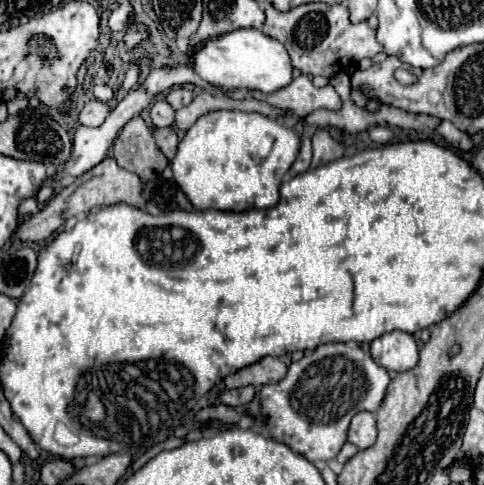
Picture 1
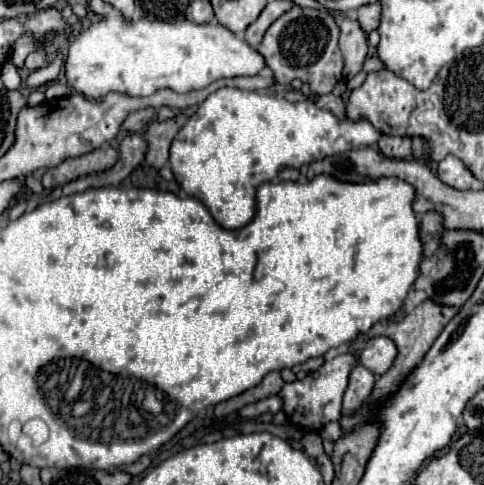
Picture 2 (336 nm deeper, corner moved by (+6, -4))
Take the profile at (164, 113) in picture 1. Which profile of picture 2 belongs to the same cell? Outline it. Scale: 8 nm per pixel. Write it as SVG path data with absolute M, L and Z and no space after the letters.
M129 134L123 138L121 142L121 150L119 150L119 162L101 174L91 174L91 176L81 176L65 186L55 188L51 194L47 194L43 198L43 202L51 202L51 200L59 200L63 196L73 196L79 192L85 192L89 188L107 188L107 186L119 186L143 160L147 154L147 140L143 134Z

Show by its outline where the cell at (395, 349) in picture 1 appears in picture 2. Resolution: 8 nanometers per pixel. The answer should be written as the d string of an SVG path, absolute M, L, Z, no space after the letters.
M375 336L361 350L359 362L365 368L369 368L375 376L381 376L391 368L395 356L397 356L397 346L393 344L393 340L387 336Z

